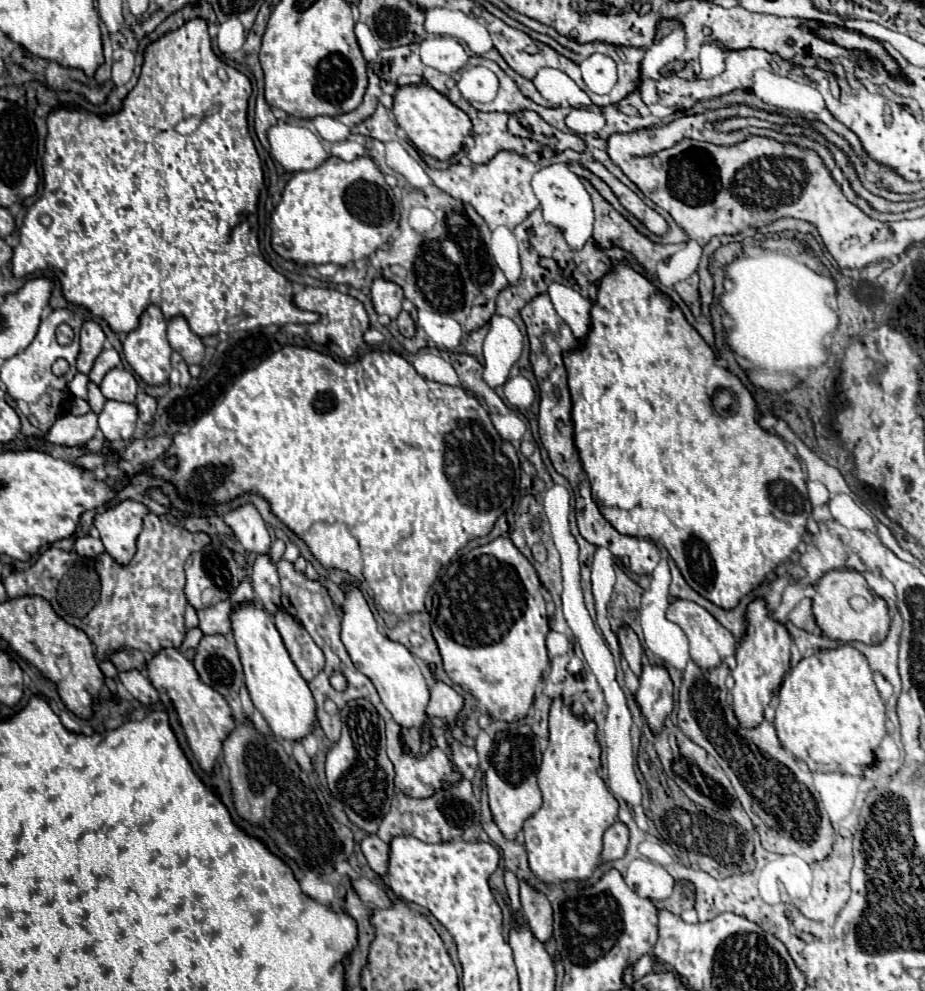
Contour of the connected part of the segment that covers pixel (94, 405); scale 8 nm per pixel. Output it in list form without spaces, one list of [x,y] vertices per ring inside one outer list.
[[[89,382],[89,400],[87,402],[91,406],[91,412],[95,412],[95,414],[99,414],[101,408],[103,408],[103,404],[105,404],[105,398],[103,398],[99,386],[93,384],[93,382]]]

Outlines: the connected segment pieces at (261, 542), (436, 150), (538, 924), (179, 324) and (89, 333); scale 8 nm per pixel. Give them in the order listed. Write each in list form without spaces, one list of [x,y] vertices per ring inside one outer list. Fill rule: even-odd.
[[[245,504],[235,512],[229,512],[225,516],[225,522],[233,528],[237,540],[243,544],[247,552],[269,554],[269,548],[271,548],[269,532],[253,504]]]
[[[427,84],[421,86],[403,86],[395,94],[395,104],[393,104],[393,114],[399,124],[407,132],[409,142],[423,154],[429,154],[437,160],[449,160],[455,156],[465,142],[465,136],[471,134],[471,120],[469,116],[455,108],[443,94],[433,90]]]
[[[521,884],[521,904],[529,930],[539,942],[545,944],[553,936],[553,912],[547,896],[527,884]]]
[[[177,316],[177,318],[169,320],[167,340],[169,340],[171,348],[175,352],[179,352],[189,366],[191,364],[201,364],[201,360],[205,356],[205,346],[201,342],[201,338],[191,332],[191,328],[189,328],[189,324],[183,316]]]
[[[87,320],[83,324],[79,344],[81,344],[81,350],[77,354],[77,372],[89,374],[89,370],[93,368],[95,358],[101,354],[103,344],[105,344],[105,334],[103,334],[101,326],[95,324],[93,320]]]

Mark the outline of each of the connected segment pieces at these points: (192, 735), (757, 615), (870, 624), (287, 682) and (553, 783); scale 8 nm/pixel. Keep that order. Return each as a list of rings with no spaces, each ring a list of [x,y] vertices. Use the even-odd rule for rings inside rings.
[[[163,648],[155,658],[147,662],[147,670],[149,670],[147,678],[151,680],[151,684],[157,690],[165,692],[175,704],[175,710],[185,730],[189,748],[193,750],[193,756],[199,762],[201,770],[213,774],[219,762],[219,754],[223,750],[223,742],[235,730],[235,718],[233,718],[231,706],[225,702],[223,696],[219,696],[213,688],[207,688],[197,678],[193,664],[175,648]]]
[[[755,600],[747,608],[747,636],[737,648],[737,666],[731,672],[735,686],[731,690],[733,694],[733,710],[741,724],[741,728],[757,728],[763,722],[763,710],[773,700],[773,694],[781,686],[781,680],[785,672],[789,670],[789,646],[791,636],[787,636],[787,628],[779,622],[775,622],[769,616],[769,610],[763,600]]]
[[[833,570],[827,572],[815,586],[817,594],[813,598],[813,616],[817,626],[821,628],[823,636],[839,642],[863,642],[863,644],[881,644],[887,638],[889,626],[891,626],[891,616],[887,610],[887,602],[879,598],[873,588],[867,584],[863,574],[855,570]],[[853,594],[859,594],[867,600],[867,608],[863,612],[855,612],[849,606],[849,598]]]
[[[255,604],[239,608],[239,612],[235,612],[233,638],[239,648],[239,656],[245,670],[245,686],[251,694],[253,706],[269,724],[273,736],[287,742],[301,742],[319,726],[315,714],[315,700],[307,682],[301,678],[299,670],[291,662],[289,652],[285,650],[283,640],[273,624],[273,616],[265,608],[259,608]]]
[[[561,698],[553,700],[549,712],[549,746],[537,774],[543,806],[523,826],[529,868],[543,884],[587,880],[599,864],[603,832],[617,822],[619,808],[599,778],[599,754],[595,724],[577,718]]]

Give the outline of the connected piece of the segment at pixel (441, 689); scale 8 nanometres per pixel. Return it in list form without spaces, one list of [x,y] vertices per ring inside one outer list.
[[[435,682],[431,688],[431,700],[427,706],[429,716],[445,718],[447,722],[453,722],[457,718],[457,712],[463,706],[463,698],[443,682]]]

